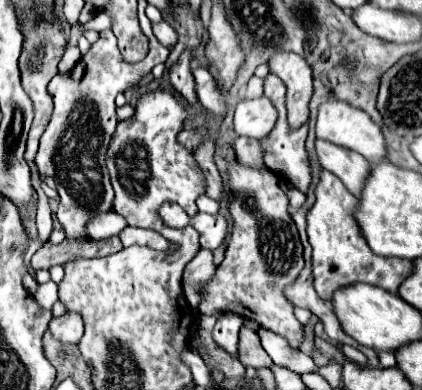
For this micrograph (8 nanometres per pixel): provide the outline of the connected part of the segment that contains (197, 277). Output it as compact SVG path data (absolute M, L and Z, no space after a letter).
M204 248L188 262L188 268L184 268L184 296L192 310L196 310L200 302L200 284L208 282L214 270L216 266L212 264L212 252Z

